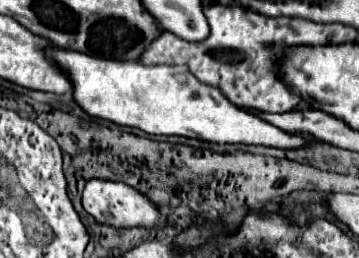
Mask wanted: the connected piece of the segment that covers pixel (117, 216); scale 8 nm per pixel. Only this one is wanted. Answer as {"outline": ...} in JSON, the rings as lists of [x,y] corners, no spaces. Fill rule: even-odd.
{"outline":[[[90,180],[84,188],[82,194],[82,206],[84,210],[96,218],[100,224],[108,224],[114,228],[134,228],[134,226],[144,226],[144,228],[158,228],[164,224],[162,212],[140,192],[134,188],[122,184],[122,182],[104,182],[104,180]]]}

